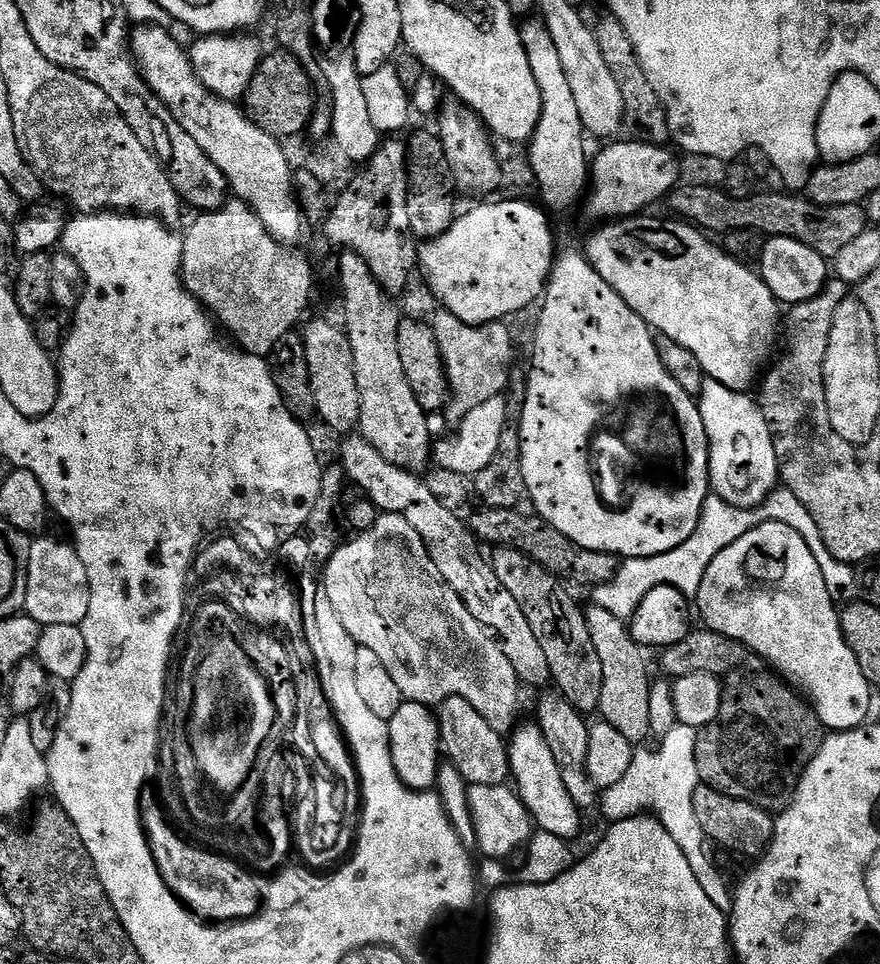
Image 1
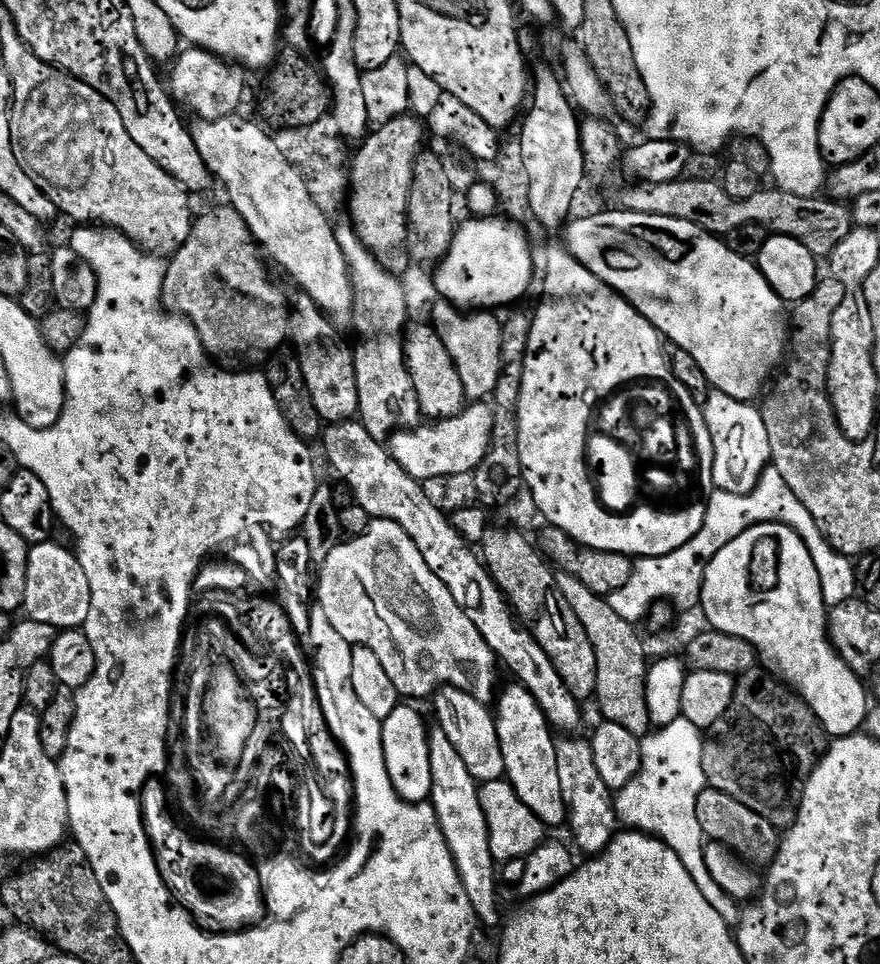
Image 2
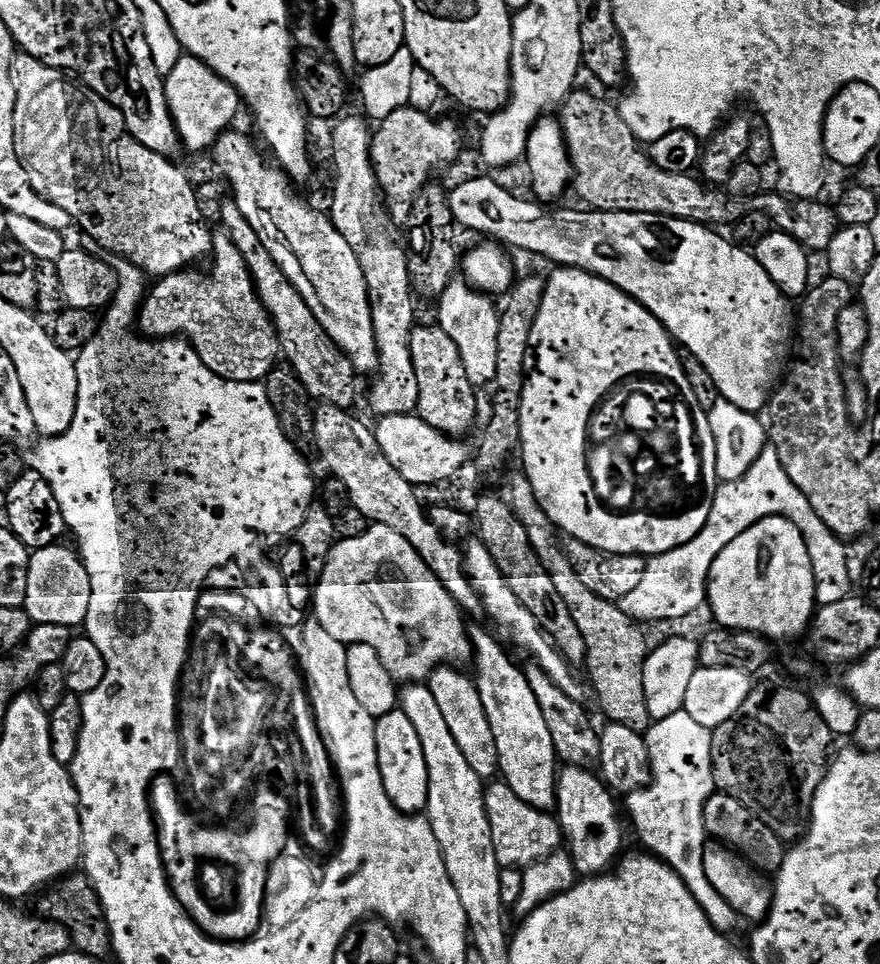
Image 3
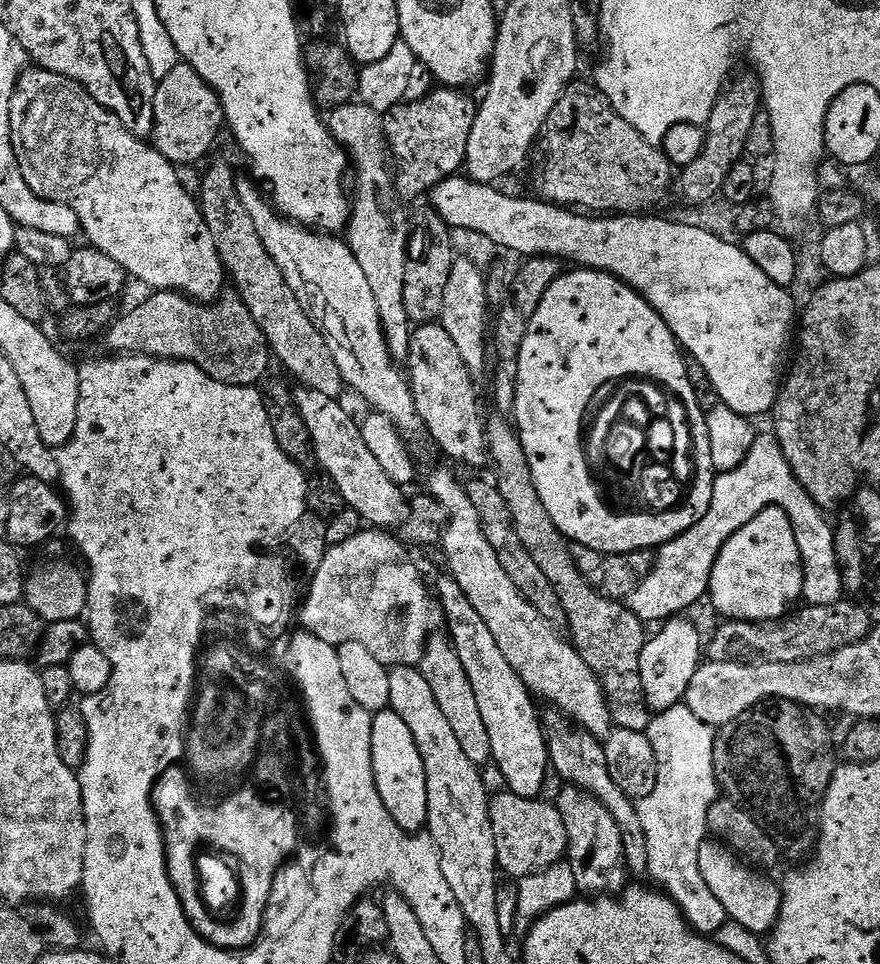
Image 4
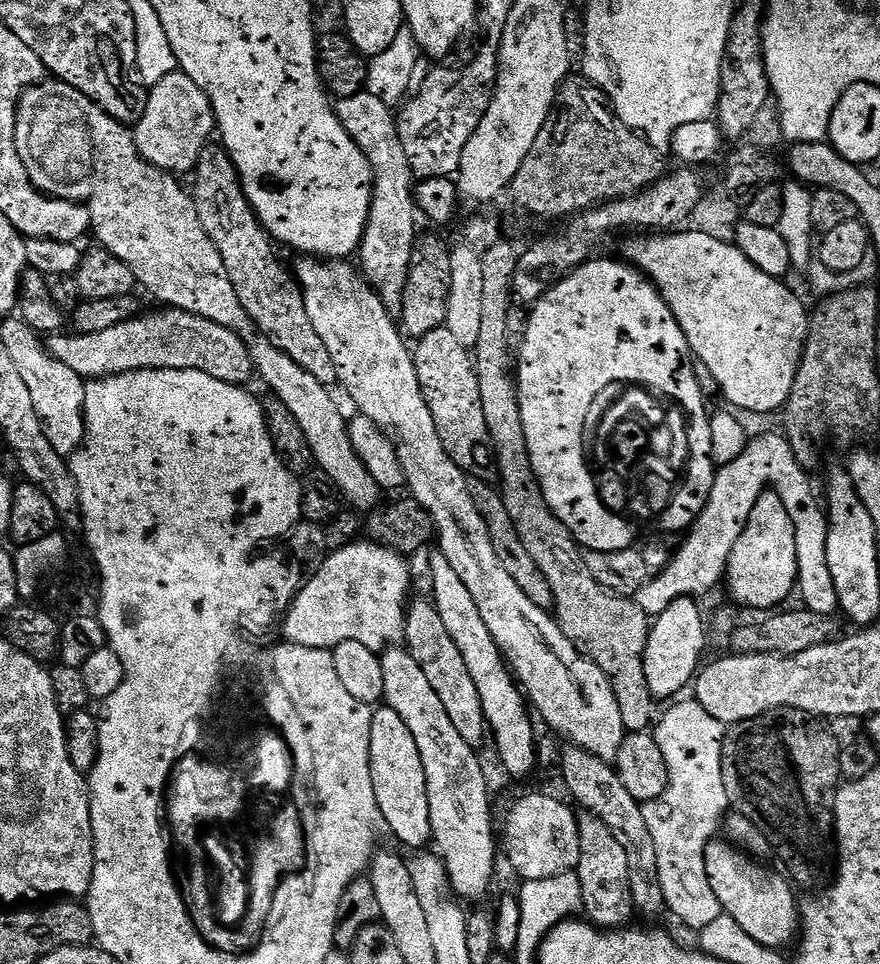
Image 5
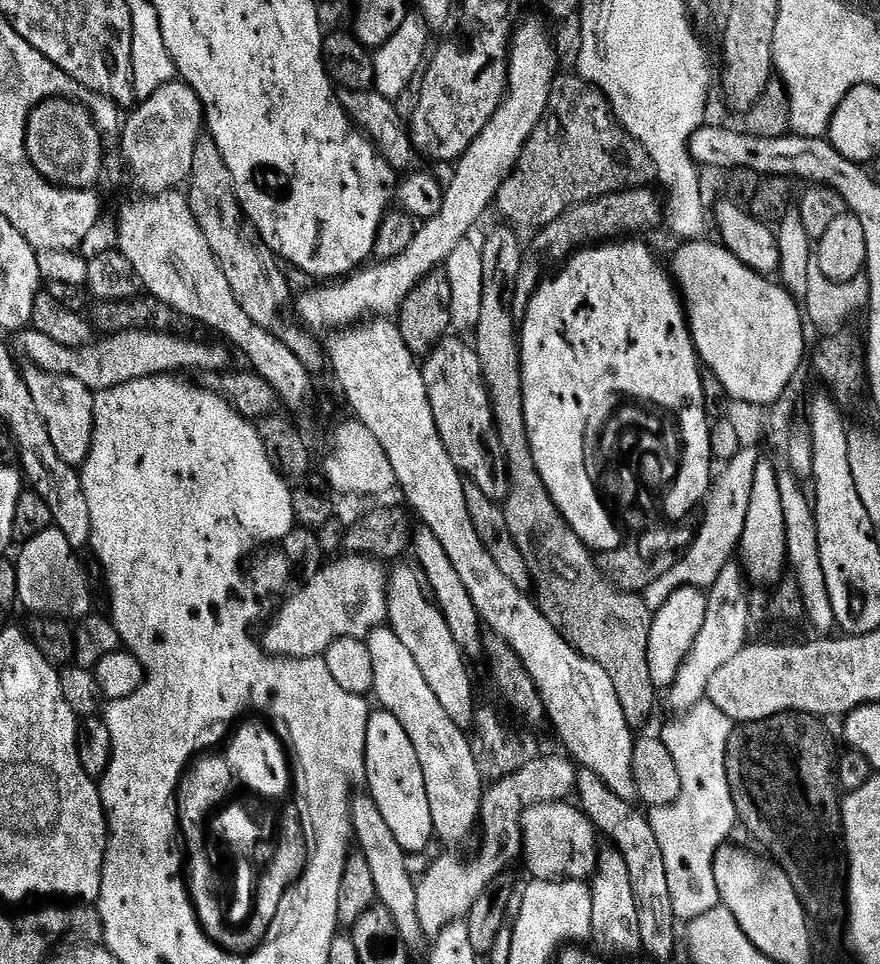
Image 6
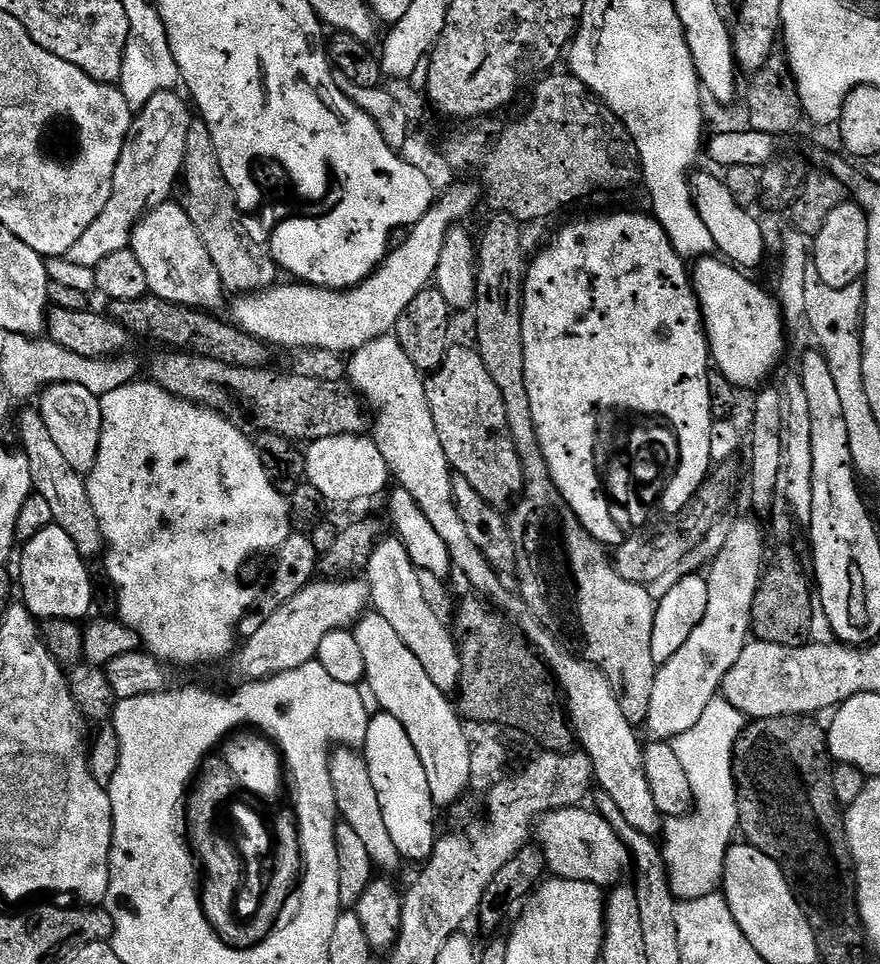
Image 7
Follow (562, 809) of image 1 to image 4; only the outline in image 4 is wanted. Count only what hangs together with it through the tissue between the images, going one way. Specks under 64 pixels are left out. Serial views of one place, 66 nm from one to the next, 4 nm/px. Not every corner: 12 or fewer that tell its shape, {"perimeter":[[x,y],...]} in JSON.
{"perimeter":[[448,574],[434,584],[507,791],[550,777],[537,701]]}

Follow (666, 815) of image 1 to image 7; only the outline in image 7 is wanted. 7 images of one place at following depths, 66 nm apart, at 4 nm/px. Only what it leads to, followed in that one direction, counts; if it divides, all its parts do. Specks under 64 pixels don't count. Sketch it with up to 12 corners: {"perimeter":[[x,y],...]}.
{"perimeter":[[717,698],[671,741],[694,810],[662,828],[677,901],[715,893],[746,718]]}

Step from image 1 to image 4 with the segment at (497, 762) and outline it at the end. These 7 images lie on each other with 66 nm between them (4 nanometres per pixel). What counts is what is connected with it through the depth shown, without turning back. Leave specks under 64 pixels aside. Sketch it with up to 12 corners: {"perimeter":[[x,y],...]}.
{"perimeter":[[451,639],[418,667],[466,758],[491,765],[490,733]]}

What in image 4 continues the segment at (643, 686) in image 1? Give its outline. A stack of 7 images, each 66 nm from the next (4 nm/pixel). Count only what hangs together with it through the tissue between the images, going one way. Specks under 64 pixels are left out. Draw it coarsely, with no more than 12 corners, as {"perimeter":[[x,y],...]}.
{"perimeter":[[486,420],[494,483],[558,590],[613,725],[647,733],[645,621],[582,578],[520,434]]}

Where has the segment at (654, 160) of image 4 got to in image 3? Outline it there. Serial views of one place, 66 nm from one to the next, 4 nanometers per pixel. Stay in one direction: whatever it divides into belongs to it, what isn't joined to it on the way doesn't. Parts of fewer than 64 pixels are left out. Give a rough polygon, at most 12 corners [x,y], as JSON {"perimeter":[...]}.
{"perimeter":[[559,105],[571,187],[597,212],[728,226],[751,208],[812,254],[836,210],[768,190],[746,200],[662,170],[619,107]]}

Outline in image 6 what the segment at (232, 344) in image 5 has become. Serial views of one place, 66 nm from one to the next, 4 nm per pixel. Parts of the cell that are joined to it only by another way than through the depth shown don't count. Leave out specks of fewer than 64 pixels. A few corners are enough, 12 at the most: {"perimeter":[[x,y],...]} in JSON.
{"perimeter":[[146,328],[77,348],[34,330],[17,346],[35,367],[93,394],[138,378],[220,374],[223,343]]}

